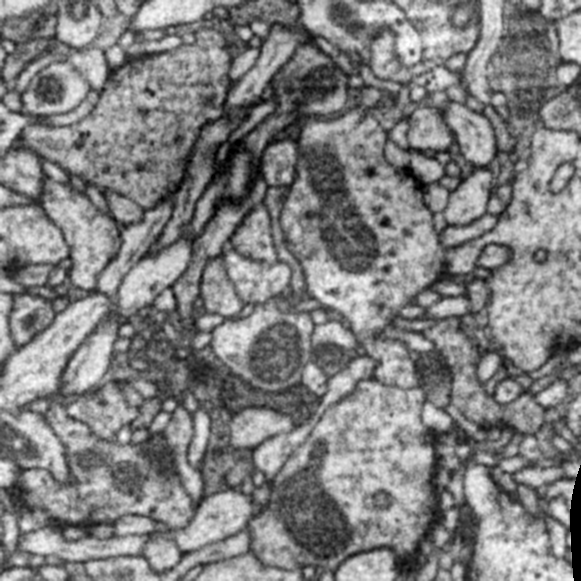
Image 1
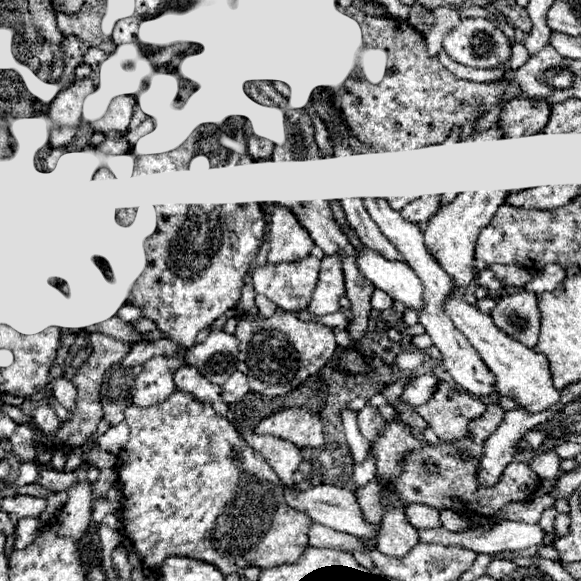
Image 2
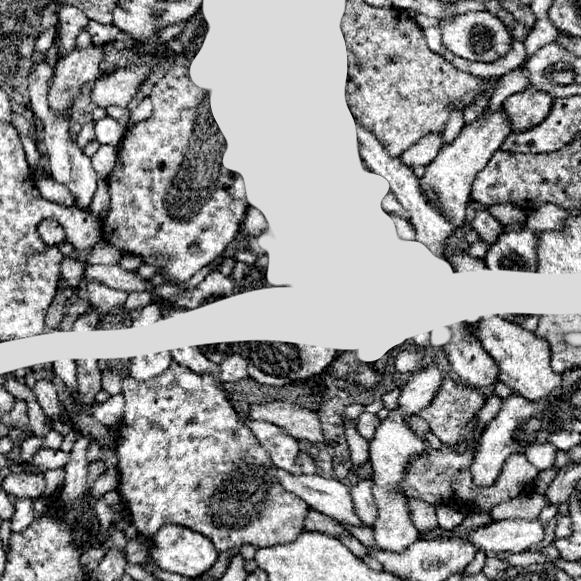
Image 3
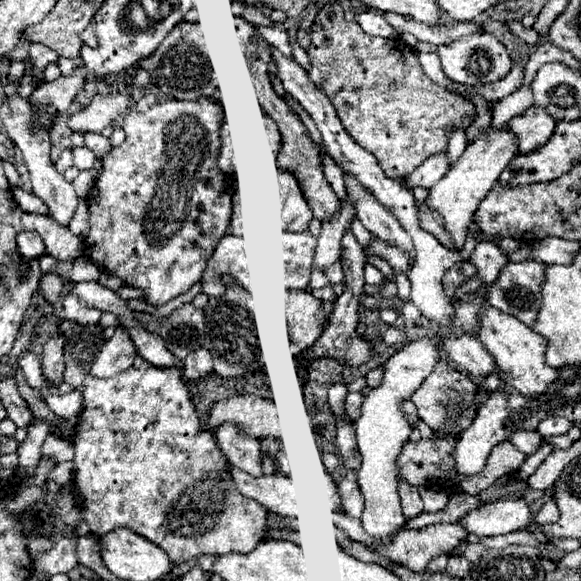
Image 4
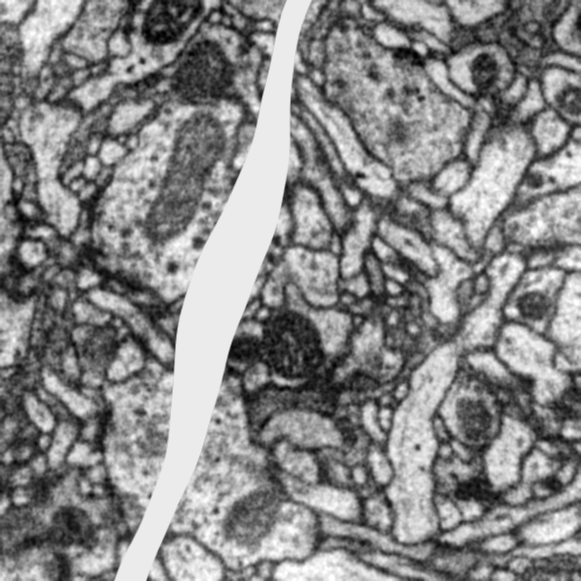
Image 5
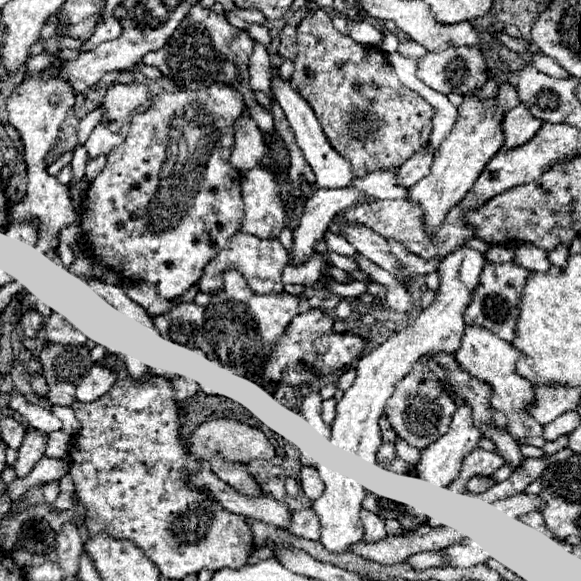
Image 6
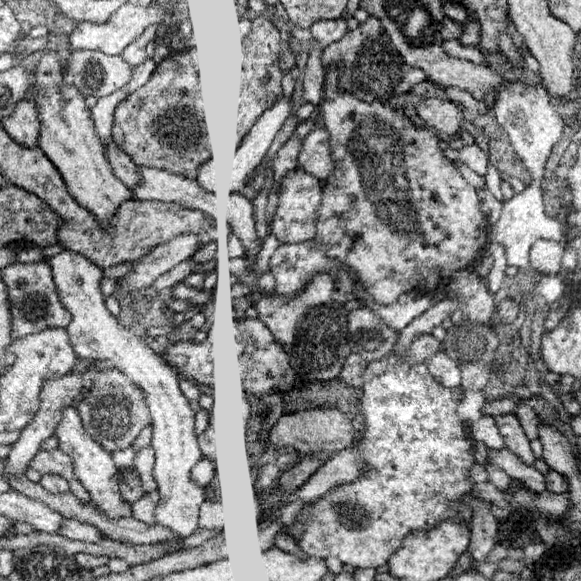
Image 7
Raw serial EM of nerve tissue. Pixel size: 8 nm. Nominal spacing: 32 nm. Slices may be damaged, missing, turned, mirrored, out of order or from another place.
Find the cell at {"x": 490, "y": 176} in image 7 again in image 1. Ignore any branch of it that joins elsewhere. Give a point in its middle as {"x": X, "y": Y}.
{"x": 427, "y": 170}

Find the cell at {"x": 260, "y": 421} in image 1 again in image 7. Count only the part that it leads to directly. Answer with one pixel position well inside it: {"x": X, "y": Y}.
{"x": 309, "y": 432}

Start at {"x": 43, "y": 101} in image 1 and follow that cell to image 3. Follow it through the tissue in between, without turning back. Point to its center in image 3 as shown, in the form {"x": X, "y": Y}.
{"x": 478, "y": 37}

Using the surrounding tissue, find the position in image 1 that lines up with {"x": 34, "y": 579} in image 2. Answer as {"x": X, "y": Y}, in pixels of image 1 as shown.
{"x": 525, "y": 551}

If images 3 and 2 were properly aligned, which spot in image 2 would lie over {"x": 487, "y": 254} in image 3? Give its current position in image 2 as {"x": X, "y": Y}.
{"x": 492, "y": 312}

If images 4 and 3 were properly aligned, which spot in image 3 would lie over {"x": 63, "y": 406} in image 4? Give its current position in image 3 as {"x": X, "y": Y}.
{"x": 104, "y": 413}

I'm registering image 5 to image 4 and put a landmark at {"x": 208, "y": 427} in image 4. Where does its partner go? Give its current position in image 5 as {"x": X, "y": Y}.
{"x": 264, "y": 438}

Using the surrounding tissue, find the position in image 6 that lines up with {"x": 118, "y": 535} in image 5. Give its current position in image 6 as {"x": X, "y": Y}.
{"x": 79, "y": 544}

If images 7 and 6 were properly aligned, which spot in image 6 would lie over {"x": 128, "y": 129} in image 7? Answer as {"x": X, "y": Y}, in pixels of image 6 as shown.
{"x": 415, "y": 126}

